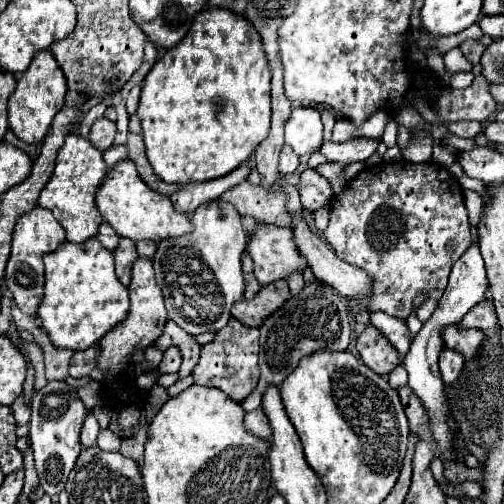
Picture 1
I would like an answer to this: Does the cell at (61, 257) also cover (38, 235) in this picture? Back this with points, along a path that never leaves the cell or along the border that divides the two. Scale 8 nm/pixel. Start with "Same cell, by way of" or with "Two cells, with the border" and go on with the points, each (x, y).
Two cells, with the border (37, 315), (37, 309), (44, 291), (44, 254), (53, 252), (62, 242), (66, 241)

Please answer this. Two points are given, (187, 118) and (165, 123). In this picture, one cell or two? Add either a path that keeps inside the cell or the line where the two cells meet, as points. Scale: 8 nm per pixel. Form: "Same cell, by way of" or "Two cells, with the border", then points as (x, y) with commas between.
Same cell, by way of (172, 118)

